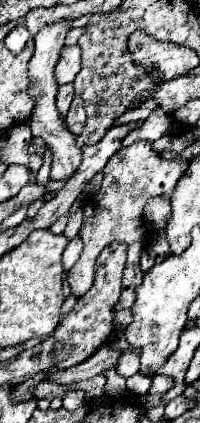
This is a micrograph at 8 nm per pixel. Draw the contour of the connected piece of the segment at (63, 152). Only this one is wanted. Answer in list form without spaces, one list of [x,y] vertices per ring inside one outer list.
[[[62,21],[62,23],[54,23],[44,27],[38,35],[36,35],[36,51],[34,57],[28,63],[28,77],[30,77],[30,95],[34,99],[34,111],[30,117],[30,129],[33,138],[40,137],[46,141],[46,145],[52,151],[52,171],[50,171],[50,179],[68,179],[76,173],[76,169],[80,167],[82,161],[82,151],[76,145],[76,135],[70,133],[70,129],[66,129],[64,119],[60,117],[58,109],[56,109],[56,93],[58,93],[58,83],[56,83],[56,75],[54,75],[54,67],[60,59],[60,51],[64,47],[64,37],[70,29],[70,21]]]

